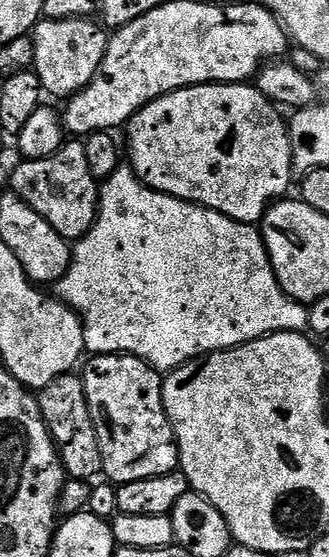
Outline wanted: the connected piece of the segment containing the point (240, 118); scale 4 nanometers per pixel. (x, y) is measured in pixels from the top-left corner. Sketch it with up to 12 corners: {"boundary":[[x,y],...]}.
{"boundary":[[253,83],[197,84],[130,119],[150,188],[257,225],[295,179]]}

